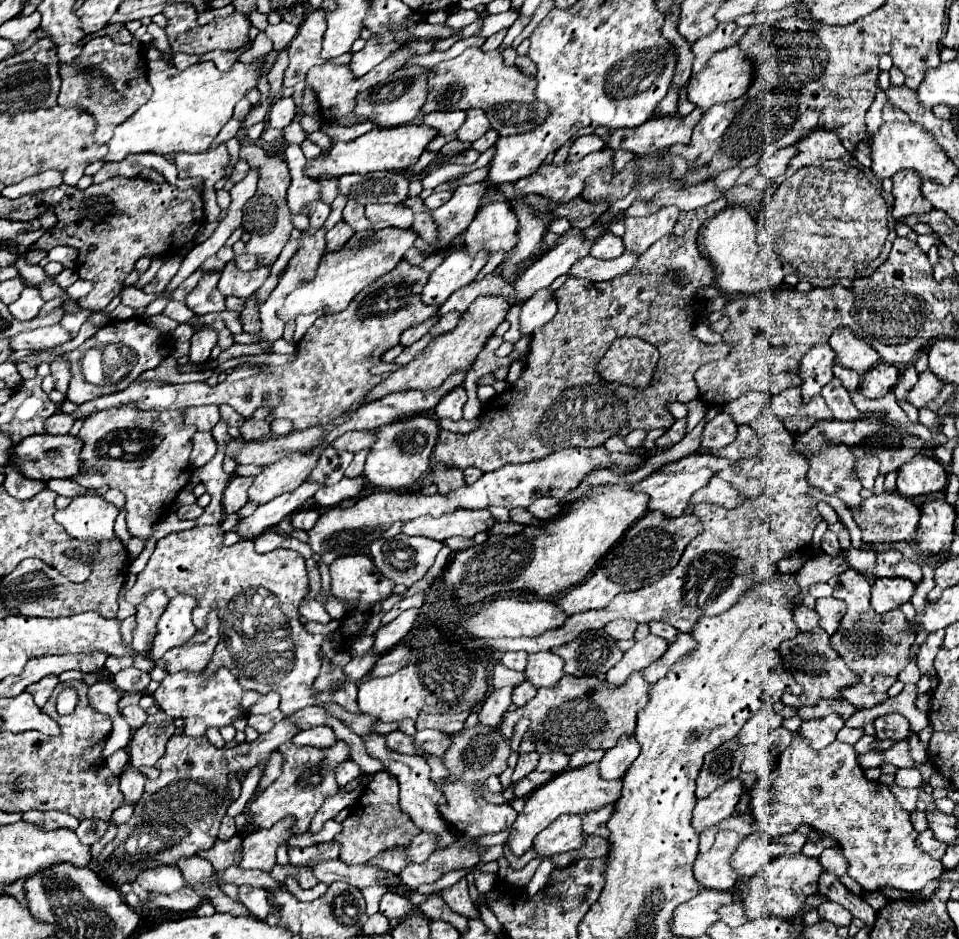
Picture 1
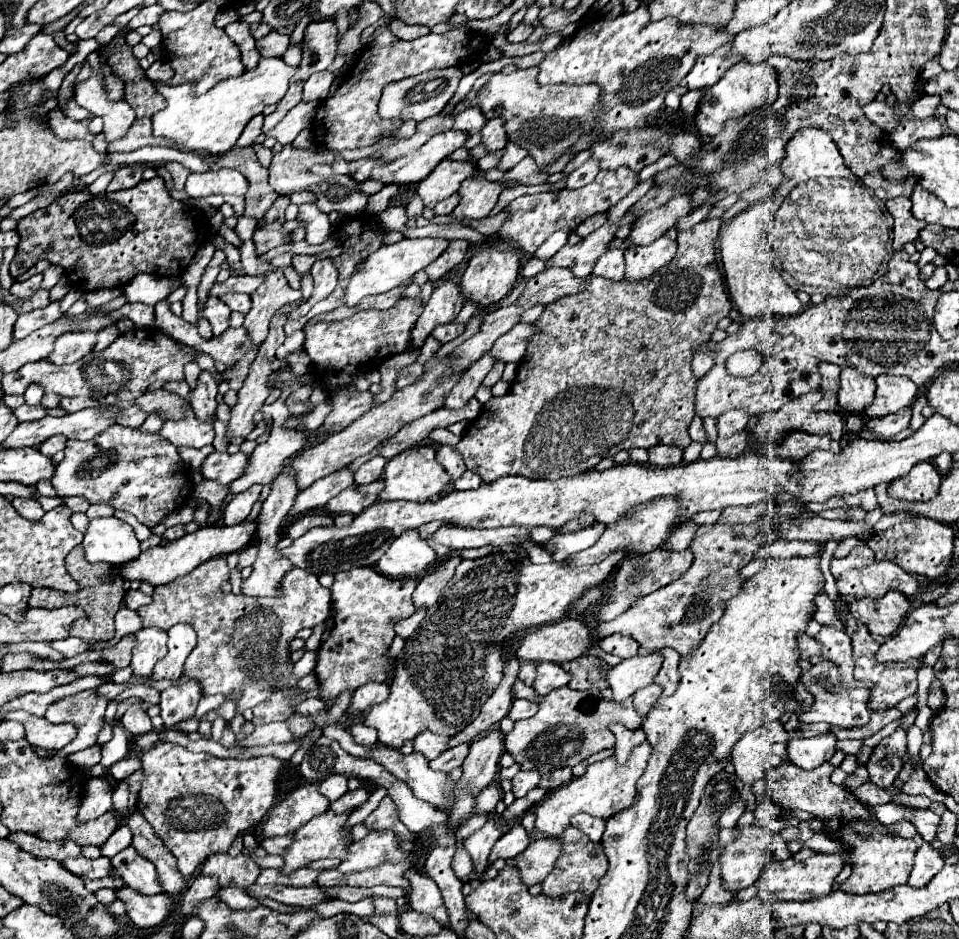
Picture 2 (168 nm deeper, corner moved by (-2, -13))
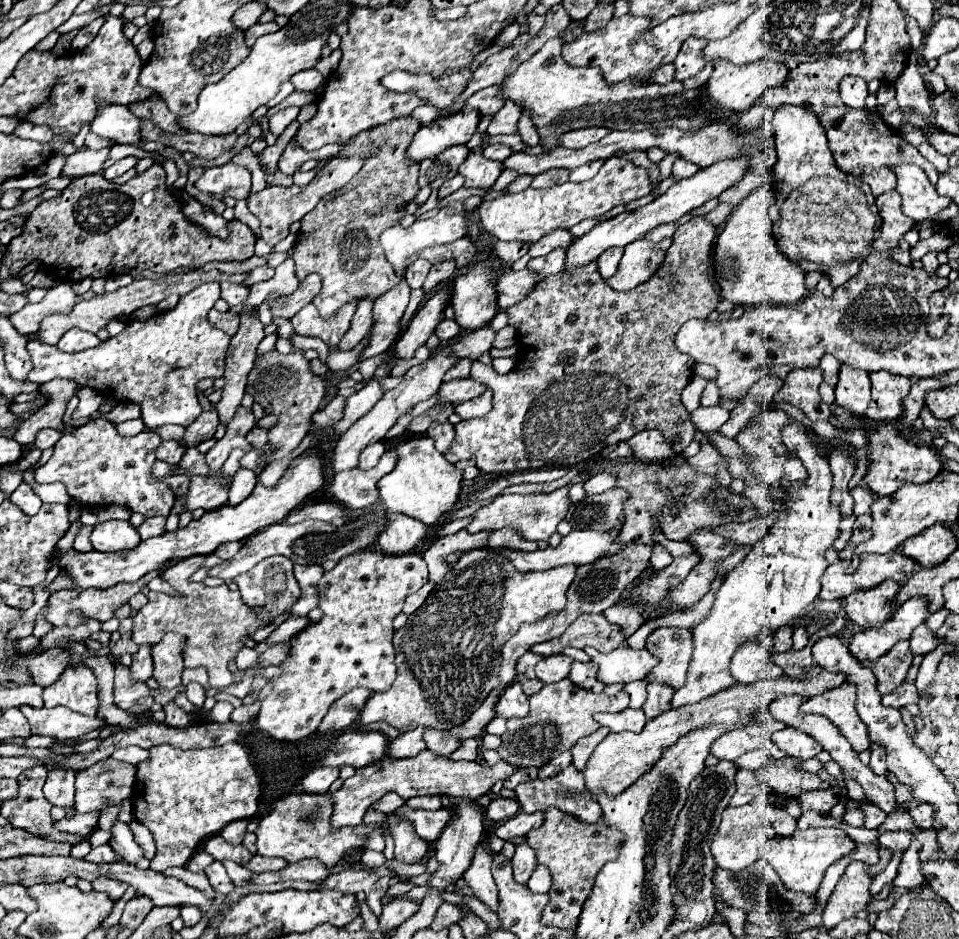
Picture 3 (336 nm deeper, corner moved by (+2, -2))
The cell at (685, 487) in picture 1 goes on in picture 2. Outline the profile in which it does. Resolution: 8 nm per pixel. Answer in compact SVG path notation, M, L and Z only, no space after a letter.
M660 497L660 499L654 499L650 503L644 503L644 505L636 507L634 515L630 515L628 519L620 519L620 521L608 525L606 531L602 533L602 537L592 547L574 553L564 563L568 567L594 565L594 563L600 563L602 559L606 559L606 555L610 551L618 551L618 547L622 547L626 553L638 553L638 555L650 553L656 547L660 547L662 543L666 543L666 539L670 535L670 529L674 525L674 519L676 519L676 509L678 509L678 501L676 499L668 499L668 497Z

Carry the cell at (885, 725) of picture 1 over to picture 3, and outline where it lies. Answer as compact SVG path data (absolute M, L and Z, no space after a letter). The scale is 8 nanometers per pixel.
M870 744L870 768L874 774L886 774L886 748L882 744Z

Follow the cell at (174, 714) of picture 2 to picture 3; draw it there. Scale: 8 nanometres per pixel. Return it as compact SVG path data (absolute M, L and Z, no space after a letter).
M168 702L164 706L166 712L166 724L174 726L174 728L188 728L190 726L190 714L184 712L184 708L180 708L176 702Z

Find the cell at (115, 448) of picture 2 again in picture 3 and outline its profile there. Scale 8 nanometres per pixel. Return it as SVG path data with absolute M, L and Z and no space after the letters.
M96 418L76 428L72 434L64 434L54 446L52 458L34 470L34 478L40 484L62 482L76 502L78 498L80 502L94 502L84 504L90 508L122 504L144 516L168 516L176 496L166 482L158 482L152 476L152 466L160 444L162 438L156 432L122 436L110 420Z

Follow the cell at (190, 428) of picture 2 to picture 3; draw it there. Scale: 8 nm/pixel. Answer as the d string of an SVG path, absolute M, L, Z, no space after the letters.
M202 284L180 296L176 308L158 312L146 322L128 322L118 336L76 354L66 354L56 346L32 340L26 346L32 360L28 380L36 384L46 384L54 378L74 380L118 402L138 404L142 408L140 418L146 428L160 428L164 424L188 428L198 418L198 412L202 412L196 398L196 384L202 378L220 378L224 374L224 358L230 346L230 336L208 320L208 312L214 308L218 298L218 284Z

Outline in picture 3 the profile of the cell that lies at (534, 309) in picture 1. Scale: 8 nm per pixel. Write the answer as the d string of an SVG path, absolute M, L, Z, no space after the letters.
M484 326L470 332L468 336L462 336L454 352L458 352L460 358L478 360L484 352L490 352L494 348L494 340L496 340L496 330L492 330L492 326Z

